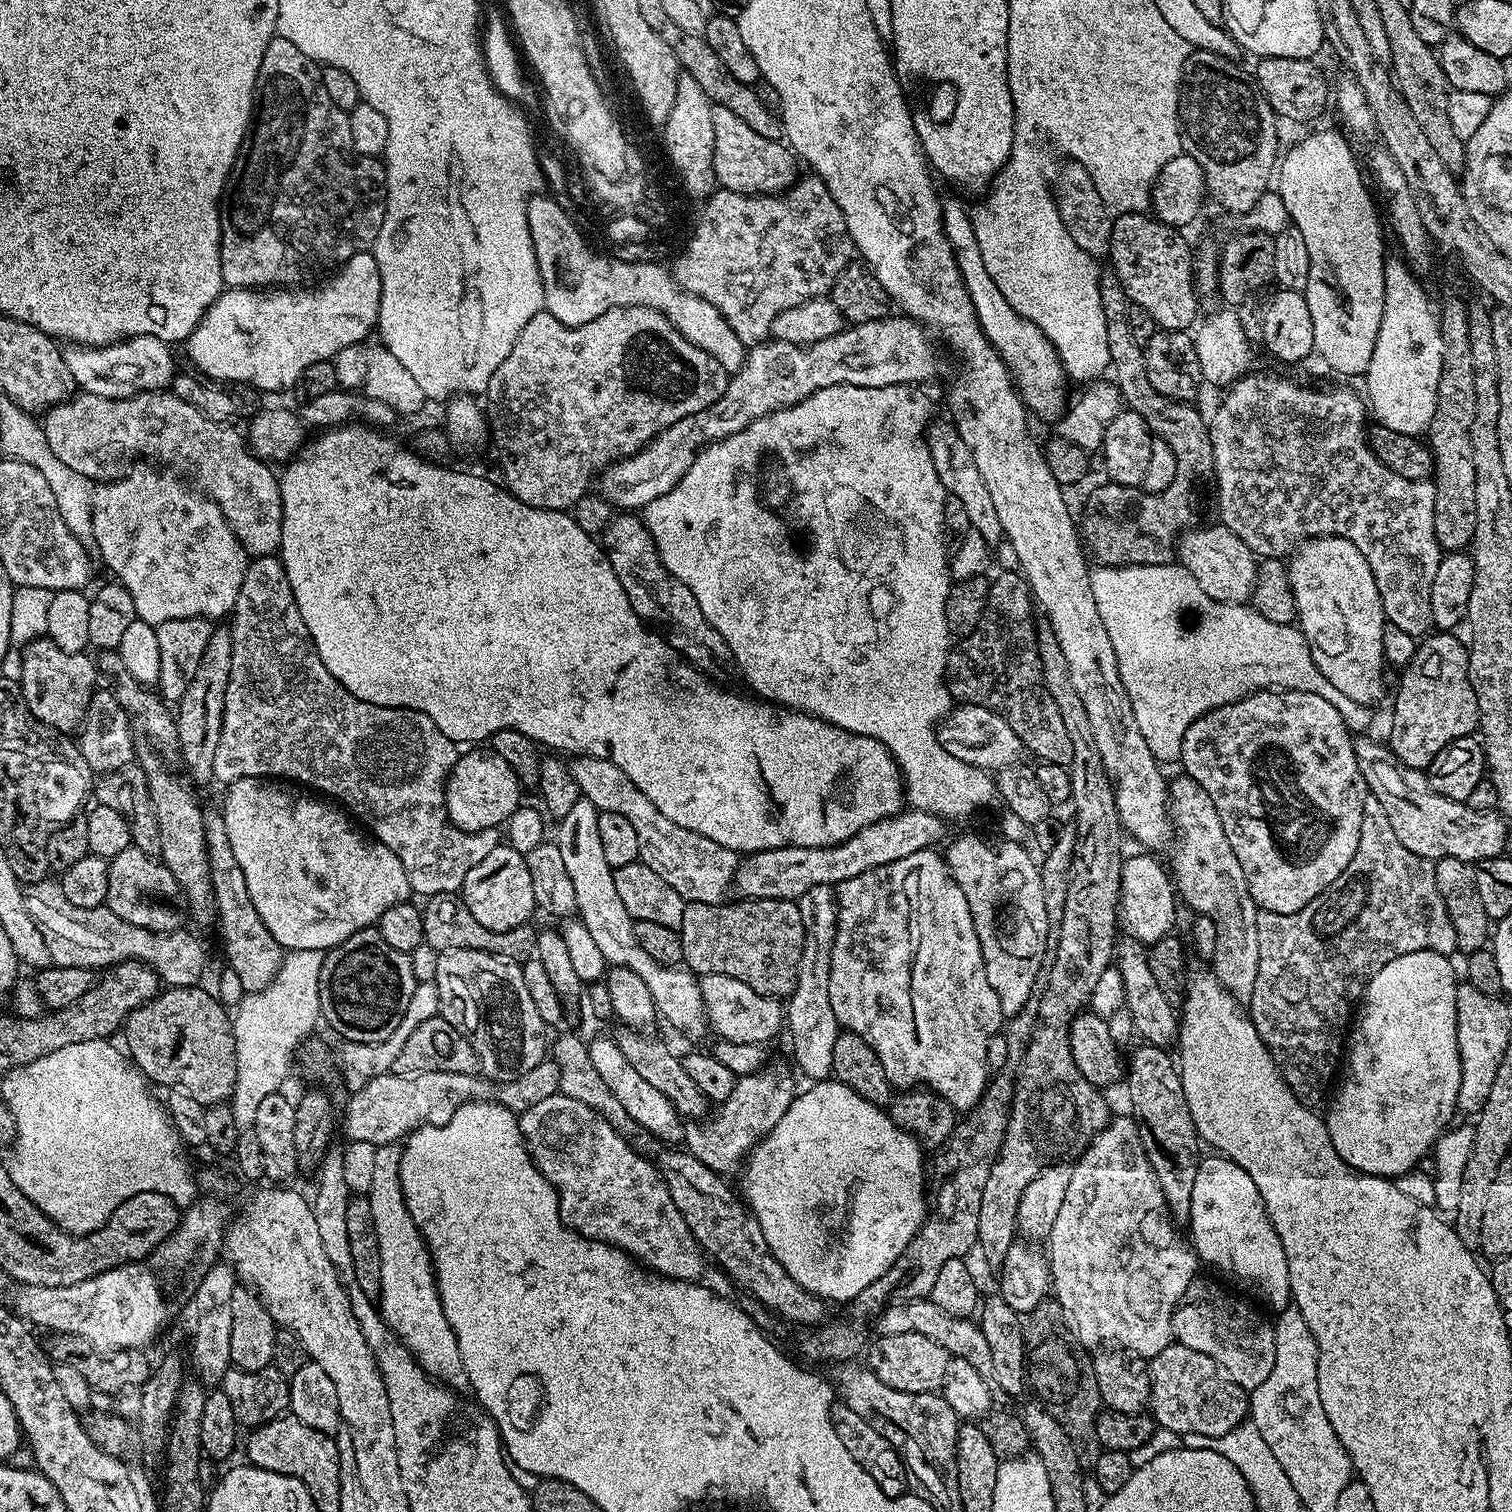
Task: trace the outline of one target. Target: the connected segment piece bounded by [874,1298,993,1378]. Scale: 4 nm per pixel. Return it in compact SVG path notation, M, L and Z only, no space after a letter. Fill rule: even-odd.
M930 1298L892 1304L883 1309L874 1324L876 1324L875 1333L879 1336L912 1332L923 1334L930 1341L937 1342L938 1346L942 1346L951 1357L969 1362L970 1366L974 1367L974 1370L978 1370L985 1378L992 1376L993 1355L979 1323L969 1317L946 1314L945 1311L934 1305Z

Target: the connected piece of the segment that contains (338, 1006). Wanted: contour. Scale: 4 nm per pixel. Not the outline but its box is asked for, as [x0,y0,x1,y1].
[318,927,416,1044]

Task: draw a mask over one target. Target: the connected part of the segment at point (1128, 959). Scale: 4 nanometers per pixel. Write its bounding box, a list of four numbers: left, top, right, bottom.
[1114,938,1178,1050]

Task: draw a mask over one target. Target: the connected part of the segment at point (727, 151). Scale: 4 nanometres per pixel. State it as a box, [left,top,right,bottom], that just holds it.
[712,107,798,196]

